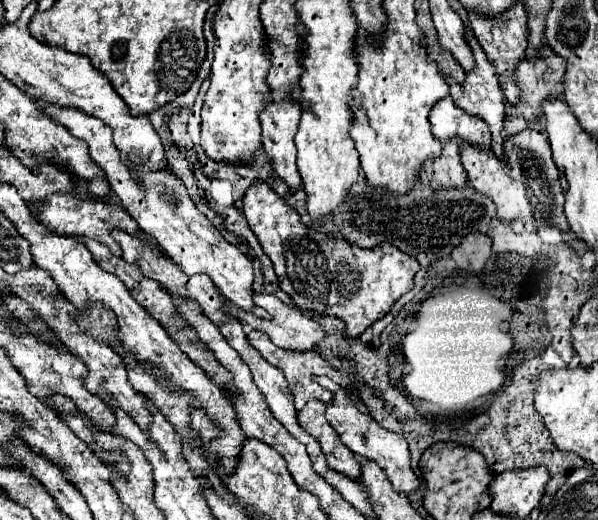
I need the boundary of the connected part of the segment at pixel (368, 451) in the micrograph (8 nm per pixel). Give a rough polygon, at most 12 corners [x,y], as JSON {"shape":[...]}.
{"shape":[[348,391],[334,393],[326,419],[358,457],[374,461],[394,491],[420,487],[404,437],[362,413]]}

